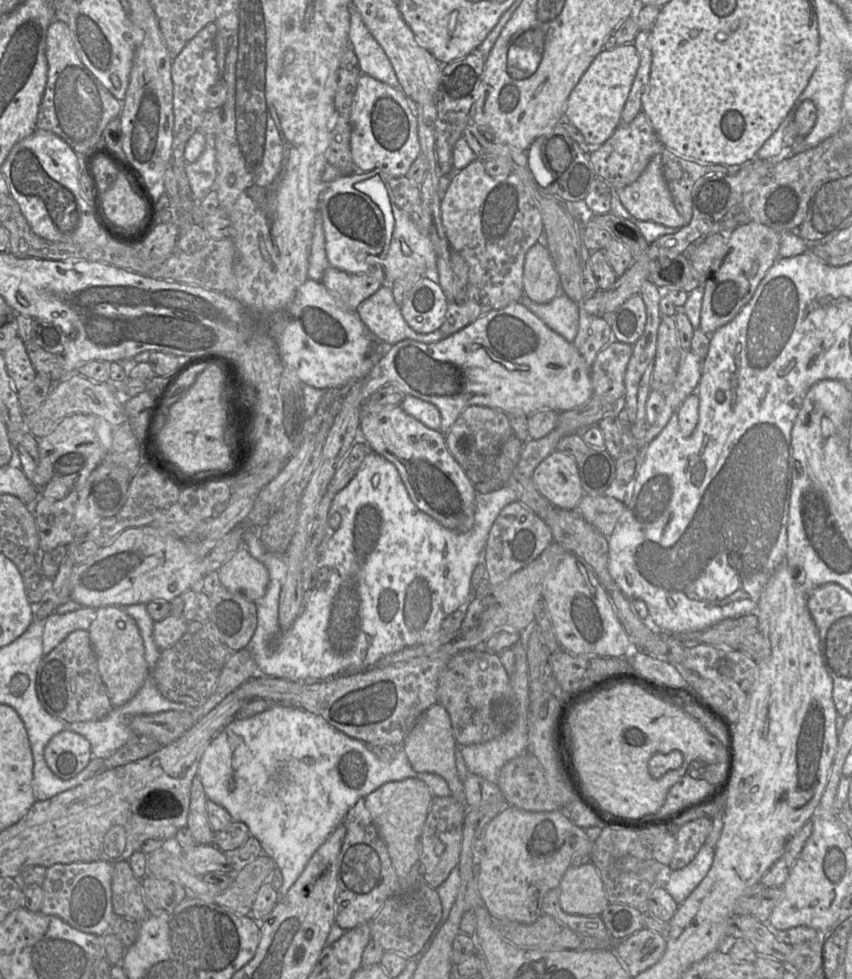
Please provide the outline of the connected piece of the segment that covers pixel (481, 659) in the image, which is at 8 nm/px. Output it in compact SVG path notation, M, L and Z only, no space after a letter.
M483 646L464 650L450 658L439 679L437 700L450 716L459 746L492 740L502 735L516 720L517 699L510 676L498 654L485 650Z

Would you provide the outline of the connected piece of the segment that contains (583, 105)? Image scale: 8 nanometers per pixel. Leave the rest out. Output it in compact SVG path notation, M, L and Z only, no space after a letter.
M634 43L603 49L570 93L565 118L581 131L590 146L603 144L621 124L621 115L639 65Z

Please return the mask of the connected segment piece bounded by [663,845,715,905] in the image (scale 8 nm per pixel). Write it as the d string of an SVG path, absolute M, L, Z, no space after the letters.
M703 845L684 868L671 871L663 888L680 905L706 877L714 859L715 848Z

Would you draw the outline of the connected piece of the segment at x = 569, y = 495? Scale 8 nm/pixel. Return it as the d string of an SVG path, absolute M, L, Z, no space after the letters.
M559 450L541 461L532 480L538 491L561 509L574 511L584 496L576 461Z

